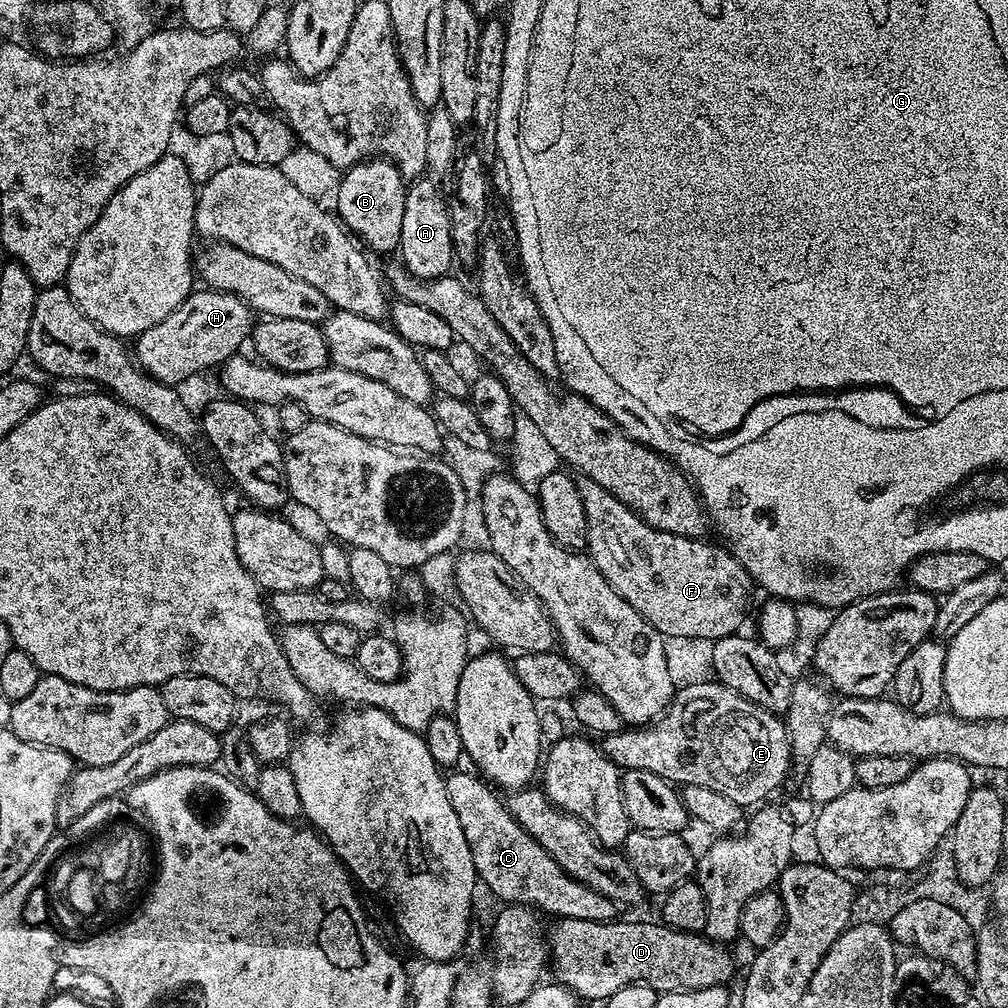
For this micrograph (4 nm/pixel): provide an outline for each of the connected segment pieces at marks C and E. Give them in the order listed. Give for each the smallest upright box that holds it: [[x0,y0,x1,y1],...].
[[443,770,613,922],[598,682,793,806]]

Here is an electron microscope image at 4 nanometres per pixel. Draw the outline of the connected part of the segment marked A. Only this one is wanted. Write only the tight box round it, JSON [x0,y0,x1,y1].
[398,178,454,282]

